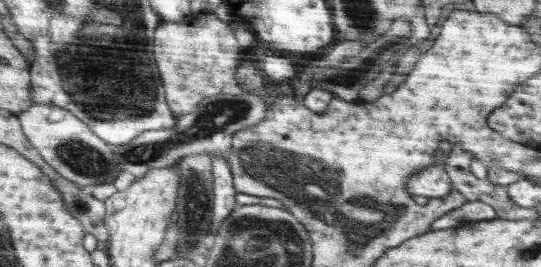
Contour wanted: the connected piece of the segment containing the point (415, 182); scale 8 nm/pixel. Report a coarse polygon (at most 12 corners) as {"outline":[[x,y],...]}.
{"outline":[[442,164],[426,165],[406,181],[406,192],[444,198],[453,186]]}

